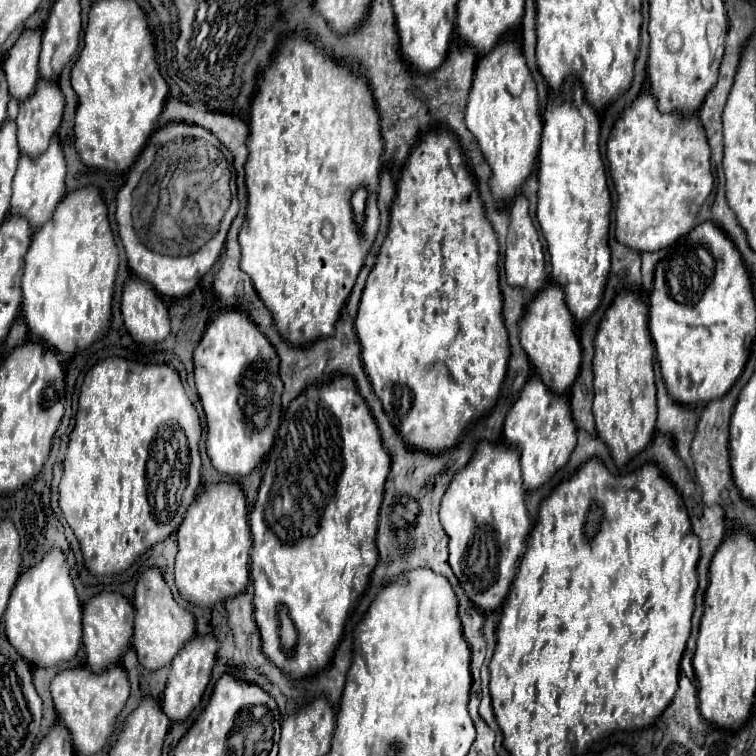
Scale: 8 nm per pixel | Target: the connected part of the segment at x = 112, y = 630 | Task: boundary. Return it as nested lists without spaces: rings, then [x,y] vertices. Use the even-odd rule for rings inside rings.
[[[102,592],[94,596],[86,606],[82,614],[82,642],[86,648],[86,664],[94,672],[102,672],[108,664],[116,664],[122,656],[122,650],[132,640],[134,628],[134,606],[118,592]]]

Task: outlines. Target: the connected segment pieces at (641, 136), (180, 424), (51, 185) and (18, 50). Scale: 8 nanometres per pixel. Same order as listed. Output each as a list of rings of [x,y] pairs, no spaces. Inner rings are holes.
[[[642,90],[638,94],[638,98],[614,122],[612,136],[610,136],[608,146],[606,146],[606,156],[608,156],[608,164],[610,164],[610,176],[612,176],[616,194],[618,194],[618,206],[616,206],[616,238],[618,238],[620,244],[624,244],[624,246],[628,246],[632,250],[638,250],[638,252],[658,252],[658,250],[674,244],[674,240],[678,240],[686,232],[690,232],[690,228],[694,228],[694,220],[696,220],[698,210],[702,208],[704,200],[712,192],[712,184],[714,184],[714,178],[712,178],[712,172],[710,172],[710,146],[708,146],[708,140],[706,140],[706,134],[704,134],[704,128],[702,128],[698,116],[692,114],[688,118],[688,116],[680,116],[680,114],[674,114],[674,112],[672,114],[664,114],[664,112],[660,112],[660,110],[656,112],[656,110],[658,110],[658,104],[656,104],[652,92],[650,90]]]
[[[106,358],[92,366],[78,398],[76,426],[64,458],[60,508],[80,542],[84,564],[92,574],[116,574],[152,544],[178,530],[200,486],[200,418],[184,394],[178,372],[168,364],[138,364],[126,358]]]
[[[54,136],[50,140],[50,146],[46,148],[46,152],[42,152],[40,156],[32,158],[32,156],[22,156],[18,162],[18,170],[14,176],[14,184],[12,184],[12,210],[26,216],[26,220],[30,222],[32,228],[40,228],[44,222],[50,220],[56,204],[64,198],[66,194],[66,184],[64,184],[64,176],[66,176],[66,164],[64,164],[64,152],[60,146],[60,140]]]
[[[26,30],[18,36],[4,60],[4,72],[8,76],[10,96],[26,100],[38,80],[38,56],[40,56],[42,30]]]

